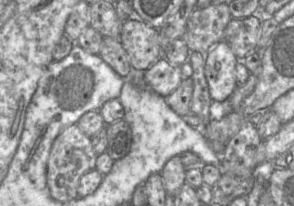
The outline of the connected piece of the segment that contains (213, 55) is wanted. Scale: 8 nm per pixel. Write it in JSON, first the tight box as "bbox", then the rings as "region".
{"bbox":[205,41,239,102],"region":[[[221,41],[207,52],[205,75],[213,102],[228,101],[236,87],[239,59],[229,45]]]}

